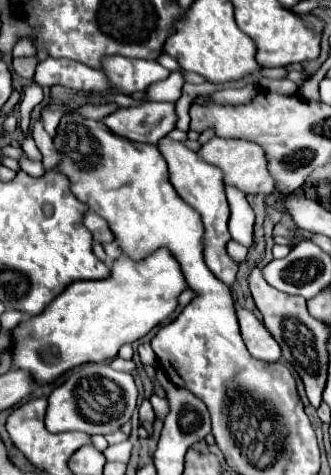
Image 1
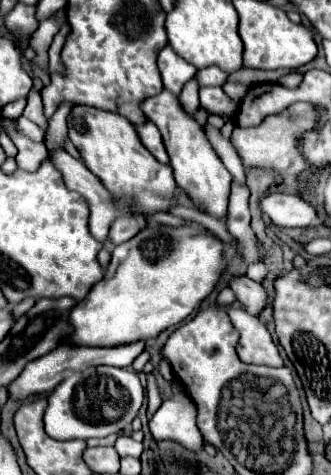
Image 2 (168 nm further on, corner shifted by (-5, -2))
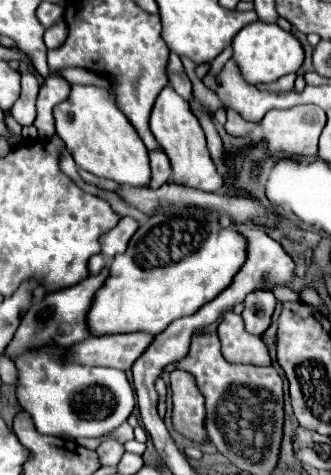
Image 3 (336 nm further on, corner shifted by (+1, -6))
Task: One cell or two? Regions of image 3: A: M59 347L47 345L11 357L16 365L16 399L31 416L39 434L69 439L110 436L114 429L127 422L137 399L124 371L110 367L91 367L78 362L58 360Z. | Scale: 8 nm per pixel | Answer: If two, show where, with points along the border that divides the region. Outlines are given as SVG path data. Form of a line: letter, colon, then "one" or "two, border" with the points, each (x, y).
A: one

